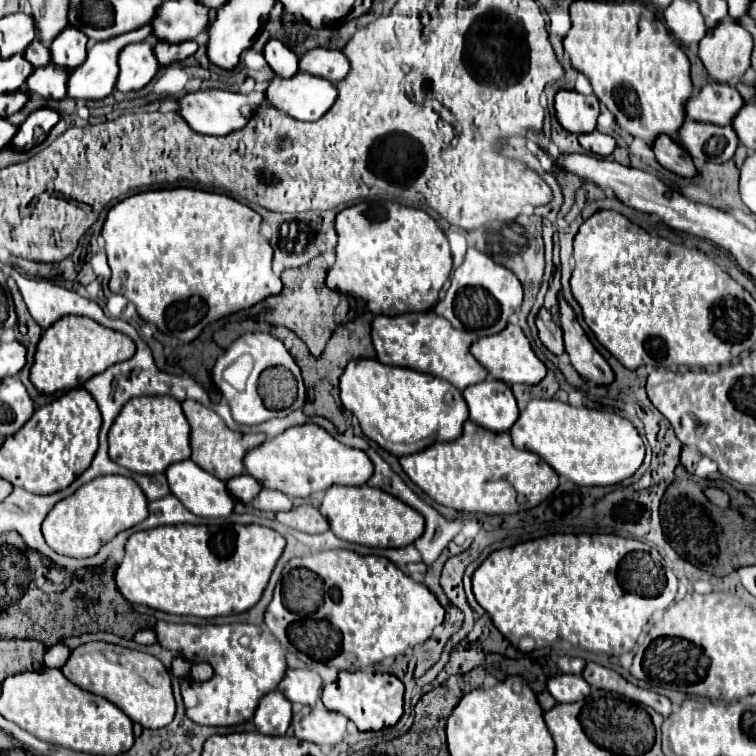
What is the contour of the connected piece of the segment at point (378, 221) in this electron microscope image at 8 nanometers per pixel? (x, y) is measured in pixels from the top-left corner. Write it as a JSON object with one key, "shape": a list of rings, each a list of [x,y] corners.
{"shape":[[[364,200],[338,212],[336,232],[338,232],[336,262],[326,276],[328,288],[346,292],[354,298],[362,298],[366,302],[366,310],[370,310],[372,314],[386,316],[424,312],[438,302],[438,292],[452,270],[452,256],[446,234],[424,210],[408,208],[392,200]]]}

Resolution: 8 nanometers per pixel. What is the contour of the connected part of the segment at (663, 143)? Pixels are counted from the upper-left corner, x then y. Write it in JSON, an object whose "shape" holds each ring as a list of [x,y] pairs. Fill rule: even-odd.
{"shape":[[[658,136],[658,140],[654,140],[654,144],[652,144],[652,150],[656,154],[656,160],[666,170],[670,170],[670,172],[674,172],[678,176],[688,176],[688,178],[696,174],[692,158],[670,136]]]}

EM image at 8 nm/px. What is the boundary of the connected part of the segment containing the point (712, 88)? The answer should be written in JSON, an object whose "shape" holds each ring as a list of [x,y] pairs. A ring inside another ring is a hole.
{"shape":[[[706,84],[698,96],[686,102],[686,118],[696,122],[710,122],[728,126],[744,106],[742,96],[730,84]]]}

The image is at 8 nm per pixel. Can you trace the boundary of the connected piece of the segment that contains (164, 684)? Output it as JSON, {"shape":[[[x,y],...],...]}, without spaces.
{"shape":[[[93,641],[78,646],[70,654],[68,662],[62,668],[62,674],[70,678],[76,686],[94,692],[98,696],[104,696],[106,700],[116,704],[132,722],[142,724],[142,728],[164,728],[172,722],[176,710],[170,675],[183,678],[189,676],[190,669],[191,663],[182,656],[175,657],[172,668],[166,670],[158,658],[146,652],[110,646],[103,641]]]}

